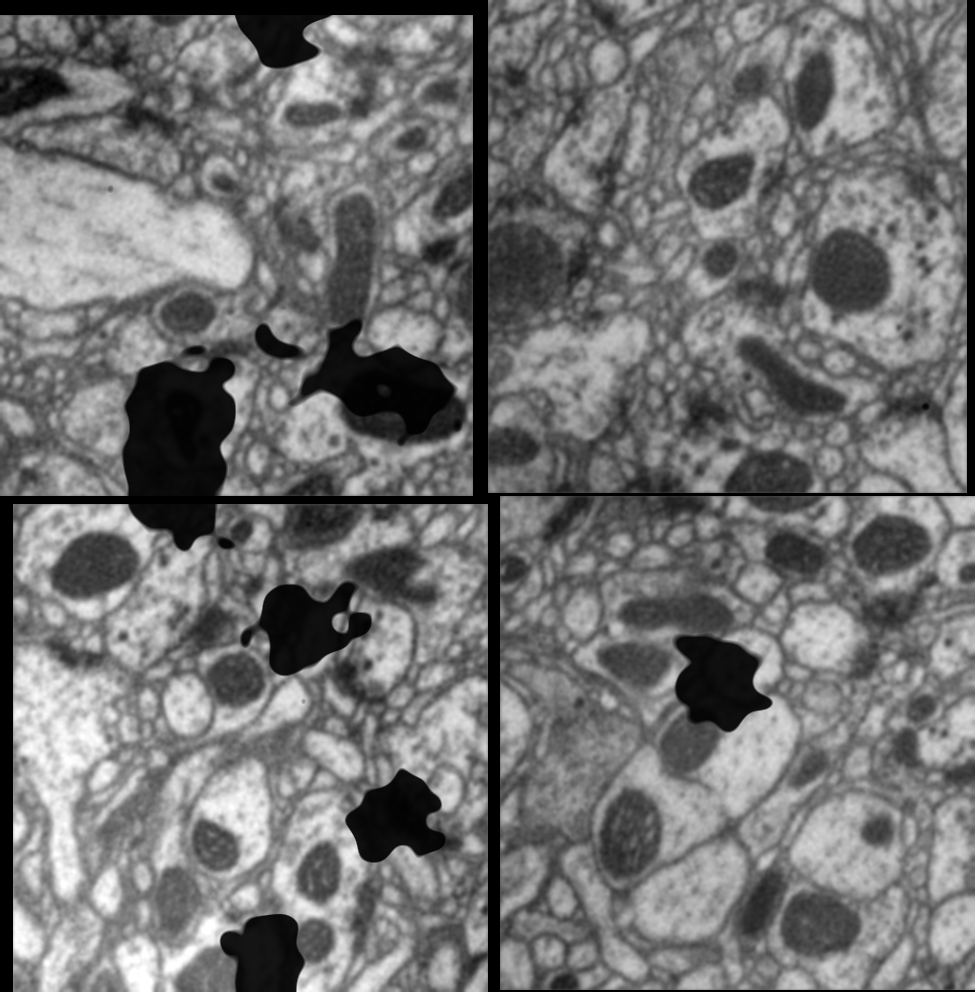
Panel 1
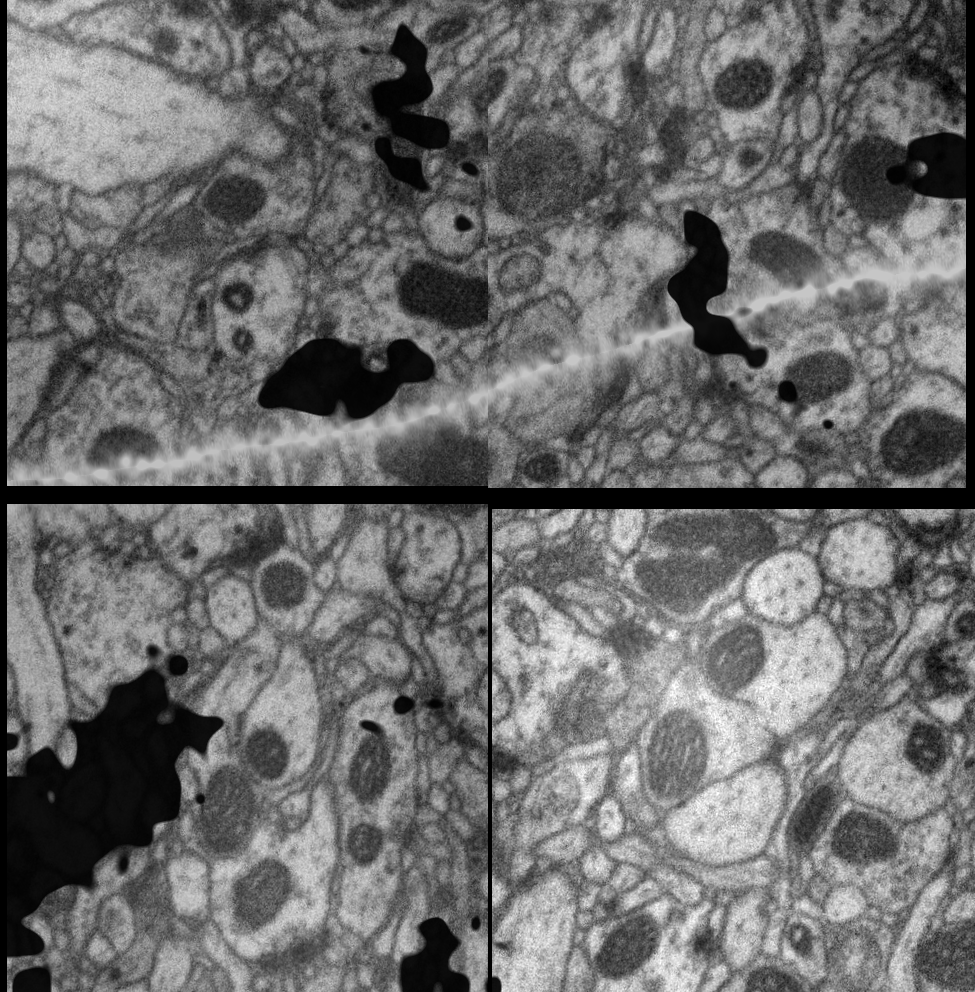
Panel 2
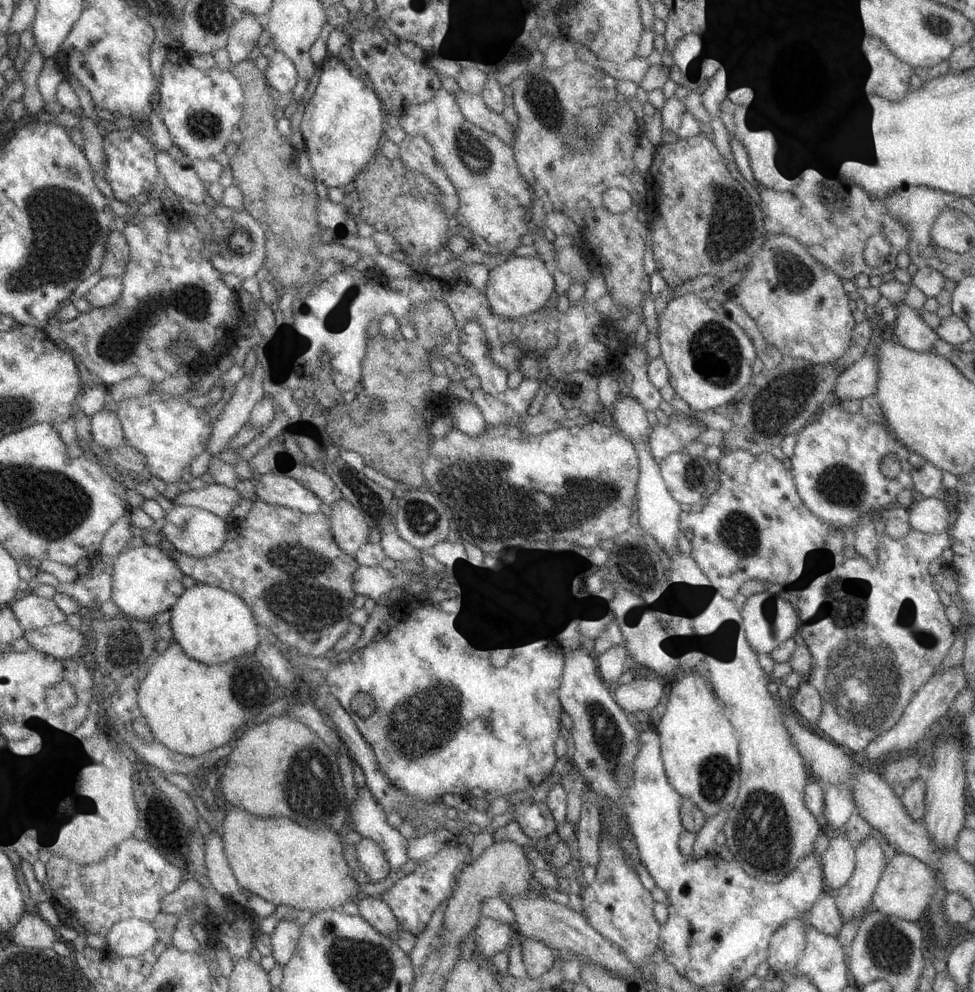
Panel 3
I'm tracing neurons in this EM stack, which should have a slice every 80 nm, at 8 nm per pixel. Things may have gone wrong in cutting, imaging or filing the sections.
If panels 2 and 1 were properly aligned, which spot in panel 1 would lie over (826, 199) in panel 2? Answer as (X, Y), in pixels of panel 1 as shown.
(801, 298)

